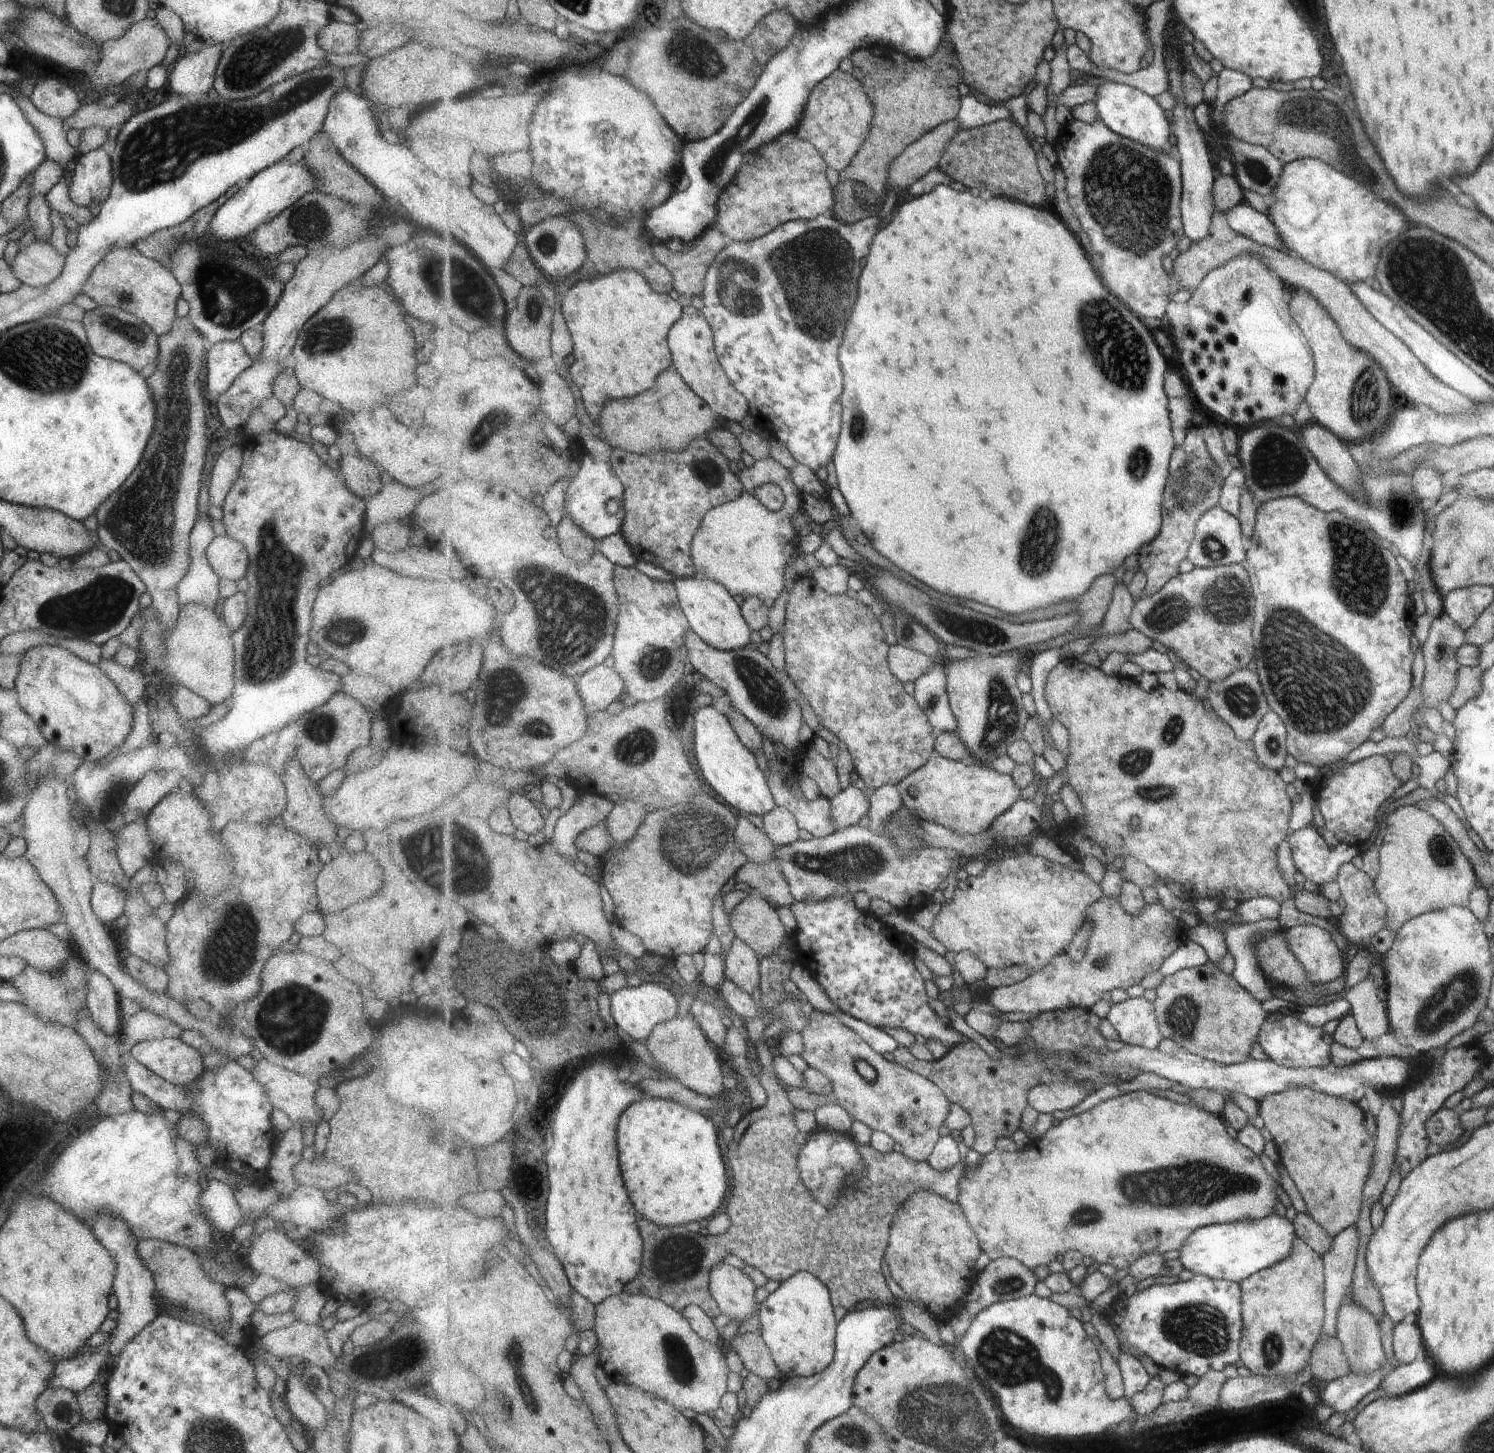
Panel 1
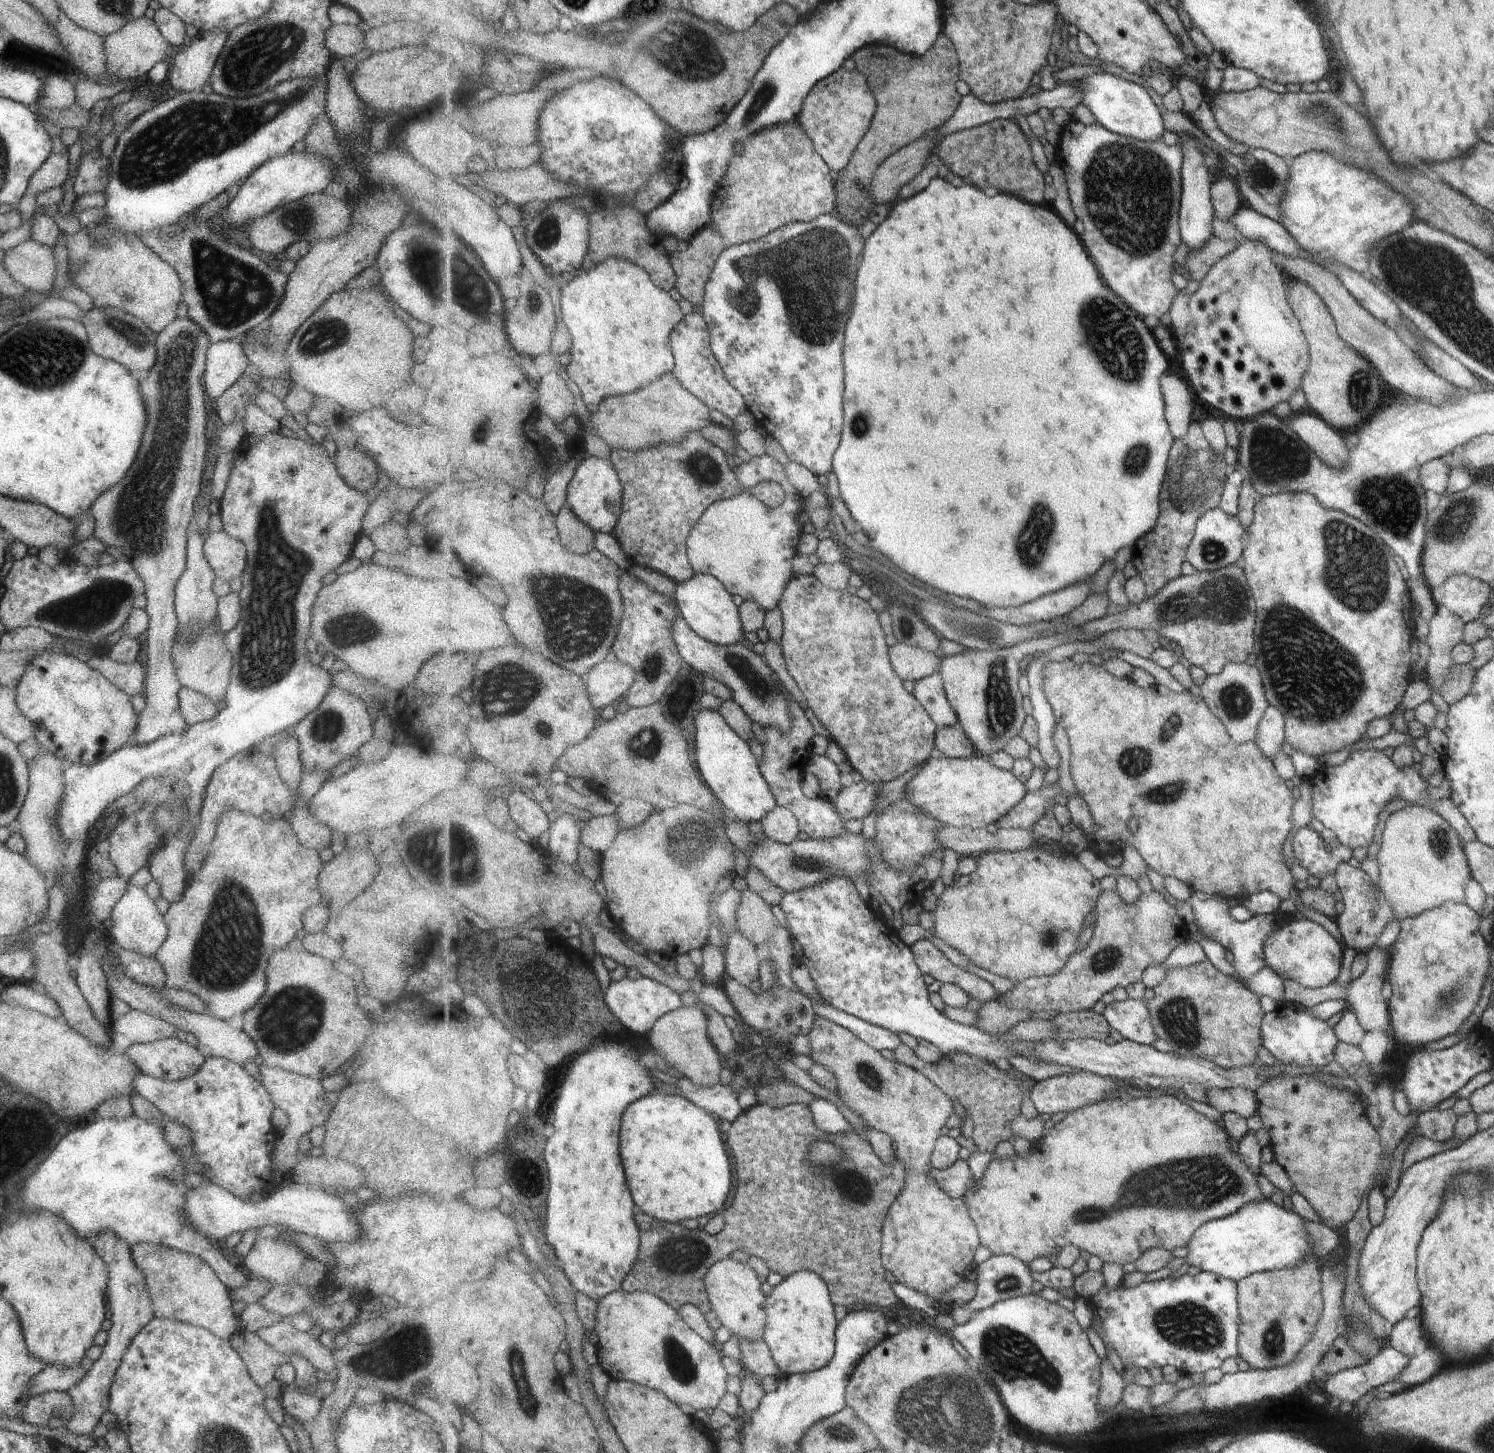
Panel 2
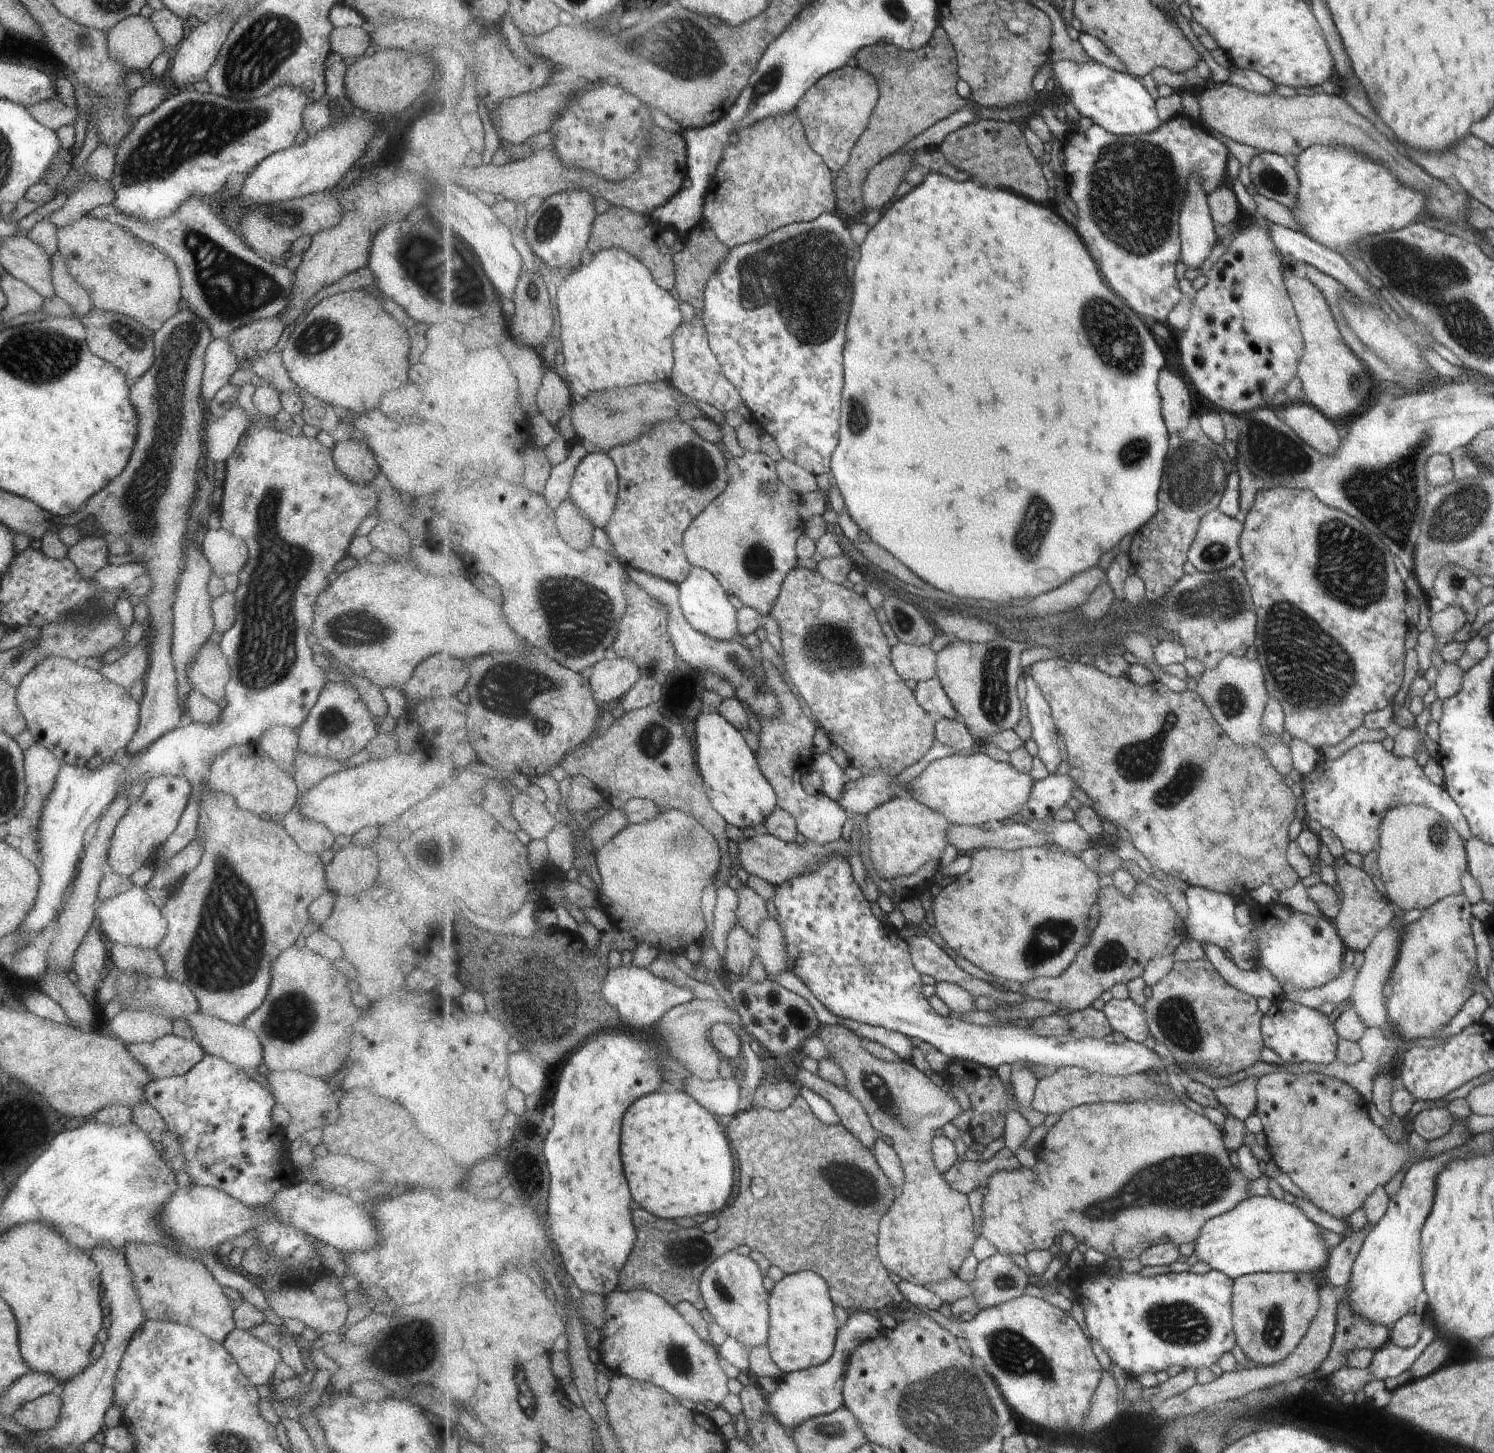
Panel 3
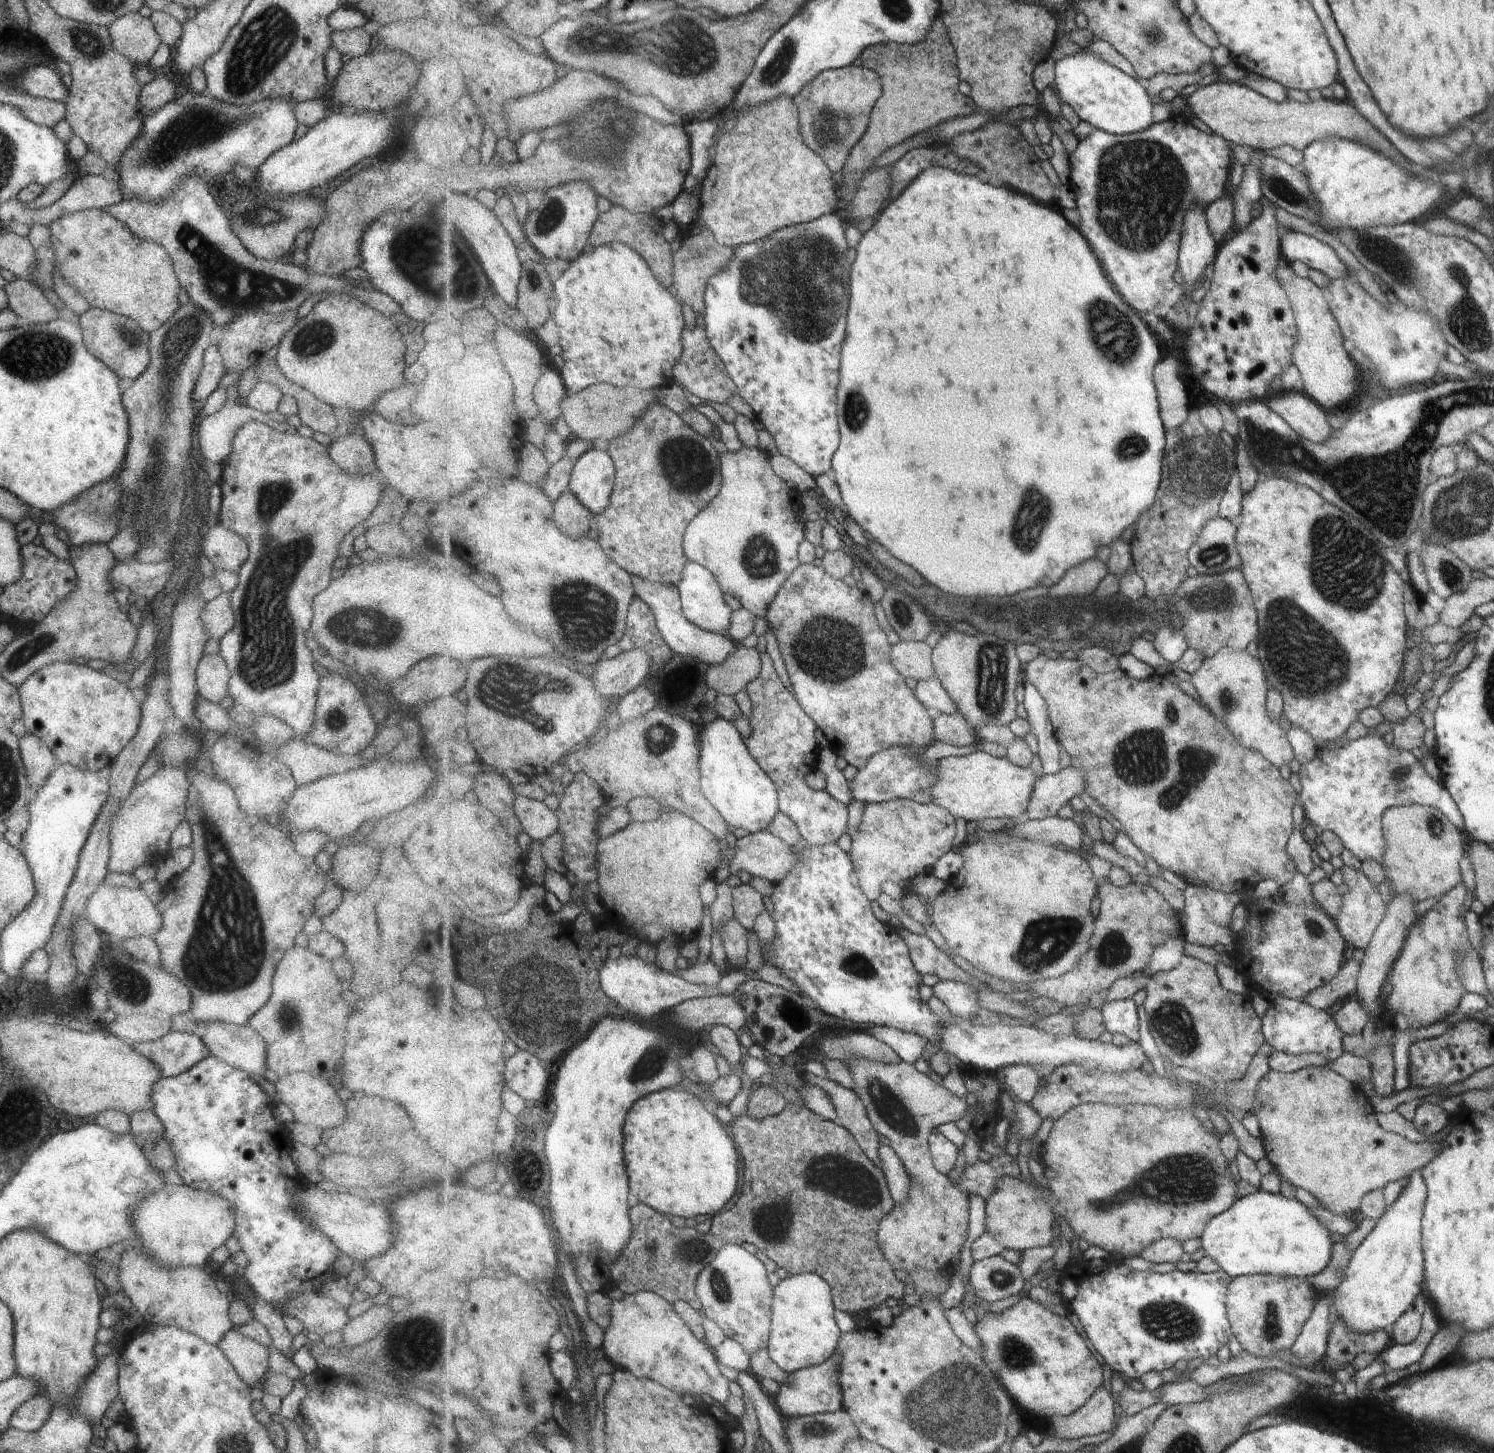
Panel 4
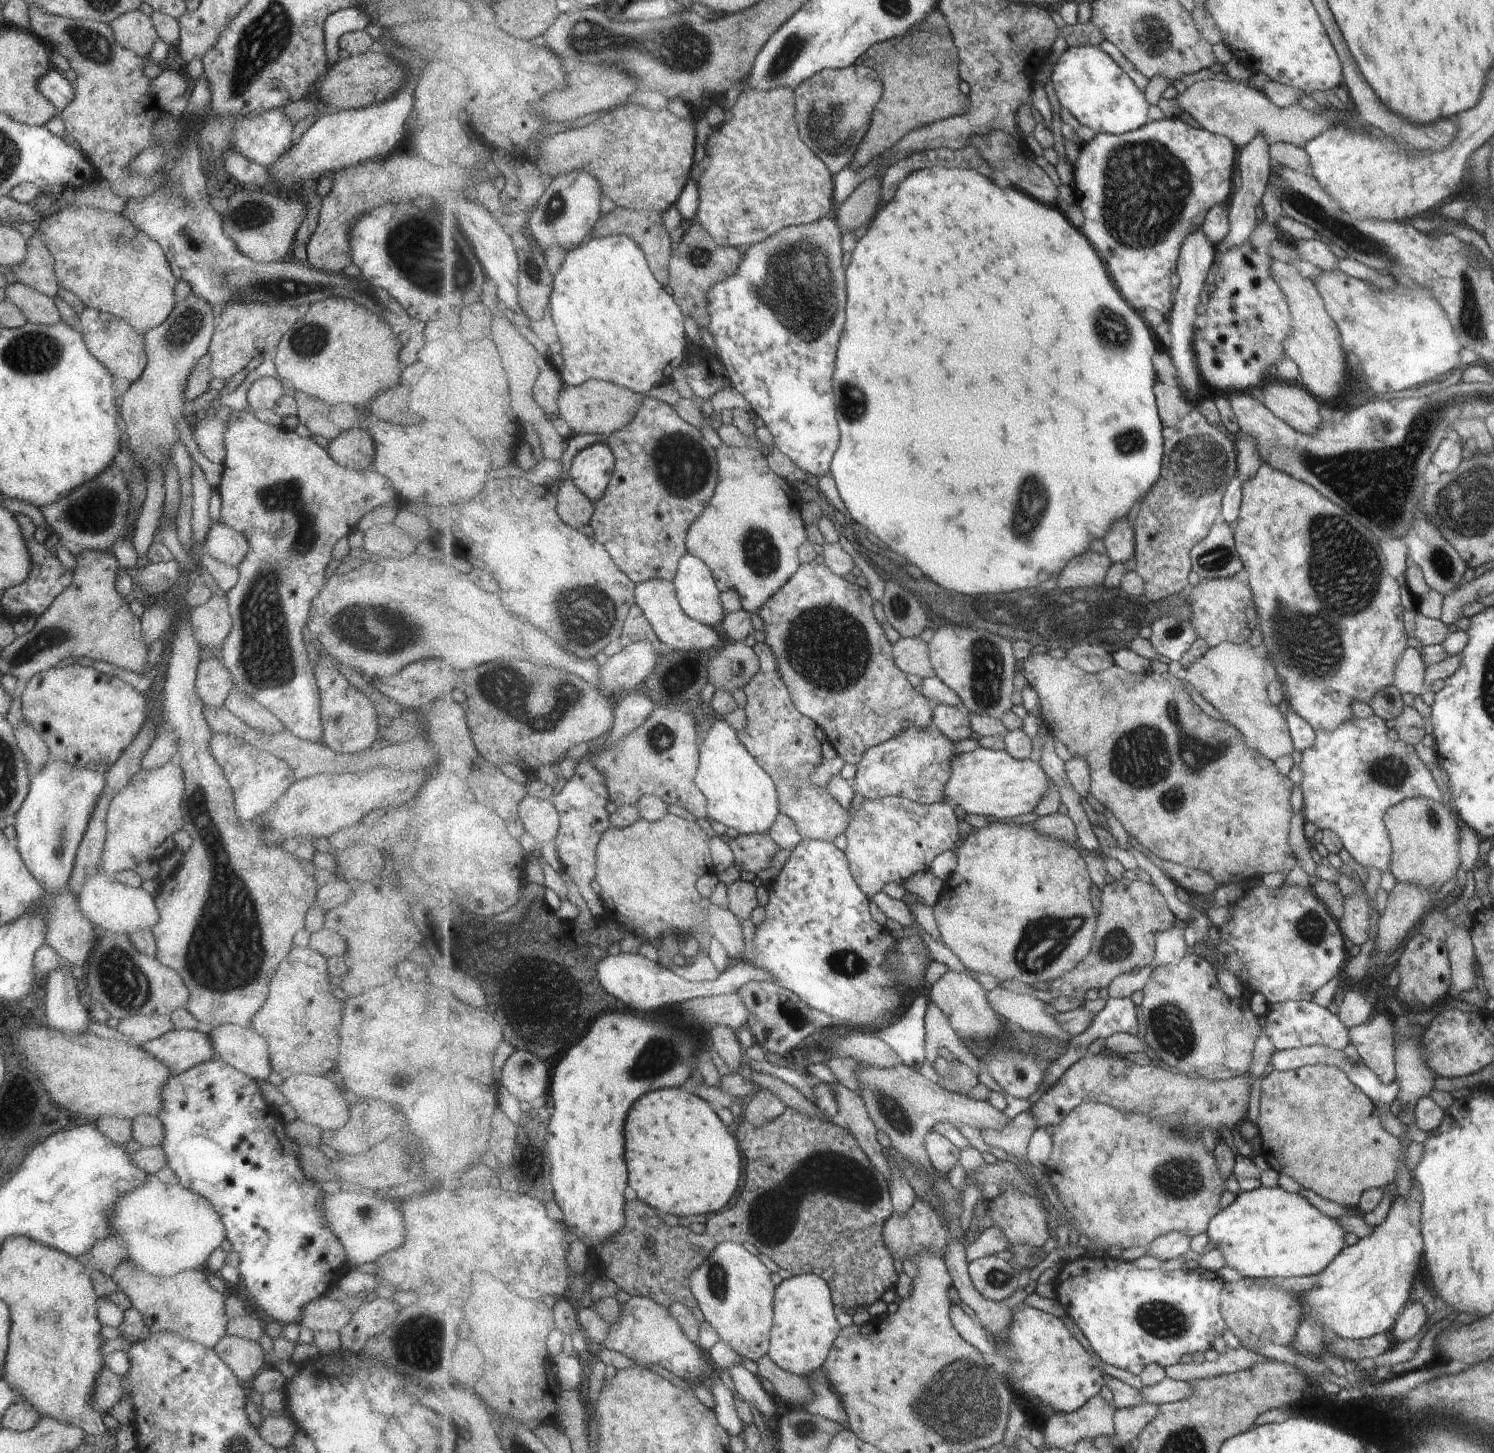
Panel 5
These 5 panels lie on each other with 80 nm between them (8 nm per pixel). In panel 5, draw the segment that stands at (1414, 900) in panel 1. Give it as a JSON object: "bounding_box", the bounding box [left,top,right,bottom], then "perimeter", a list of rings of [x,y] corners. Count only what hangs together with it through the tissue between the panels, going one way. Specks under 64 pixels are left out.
{"bounding_box":[1382,798,1460,891],"perimeter":[[[1422,798],[1405,799],[1386,808],[1382,821],[1390,842],[1387,872],[1393,875],[1396,883],[1407,883],[1429,891],[1436,887],[1439,890],[1442,884],[1451,880],[1460,866],[1459,824],[1441,803]]]}

